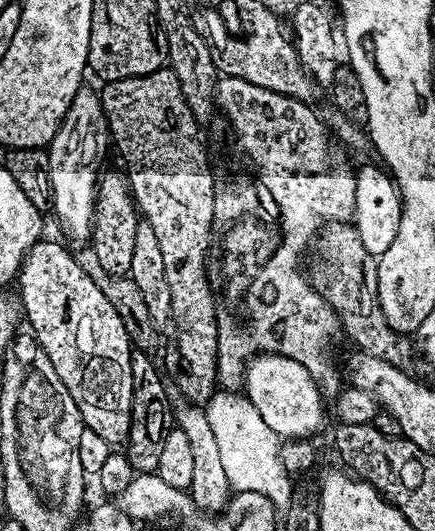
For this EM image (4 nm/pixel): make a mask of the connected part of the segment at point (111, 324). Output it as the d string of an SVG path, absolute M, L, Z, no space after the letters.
M42 238L35 243L20 264L16 284L25 321L29 322L29 329L72 395L85 427L94 430L94 434L101 436L109 446L123 445L127 441L132 420L133 370L130 358L133 347L130 338L116 308L90 276L84 273L71 249L65 243L62 245L48 239Z

